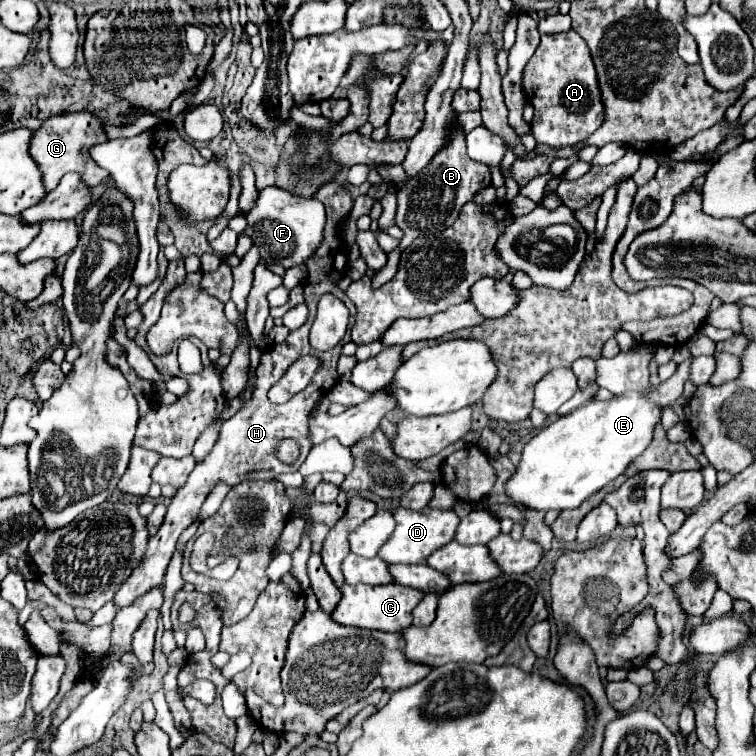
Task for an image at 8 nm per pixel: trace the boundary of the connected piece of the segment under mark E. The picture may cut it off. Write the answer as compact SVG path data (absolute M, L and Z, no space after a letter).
M631 392L607 402L593 400L575 412L561 416L535 434L523 448L515 474L505 484L505 494L531 510L571 510L591 494L613 482L647 448L661 408L645 402L643 394Z

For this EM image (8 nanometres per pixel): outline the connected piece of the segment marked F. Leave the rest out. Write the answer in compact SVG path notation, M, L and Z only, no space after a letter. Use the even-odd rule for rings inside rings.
M269 186L259 192L257 206L247 214L249 228L247 234L259 244L261 258L265 262L275 262L283 268L293 268L303 264L323 242L325 230L325 208L315 198L301 198L283 188ZM303 218L303 220L301 220Z

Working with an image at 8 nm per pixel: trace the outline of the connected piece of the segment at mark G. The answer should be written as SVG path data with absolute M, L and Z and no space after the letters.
M65 112L65 114L49 116L41 124L41 128L37 128L33 132L31 146L29 146L29 154L39 164L37 168L41 168L45 190L47 192L53 190L59 184L61 176L67 174L67 172L77 172L81 176L83 184L87 184L87 186L99 186L101 180L109 176L109 172L99 168L89 158L89 148L93 144L101 144L105 140L107 140L107 134L103 132L101 120L91 112Z

